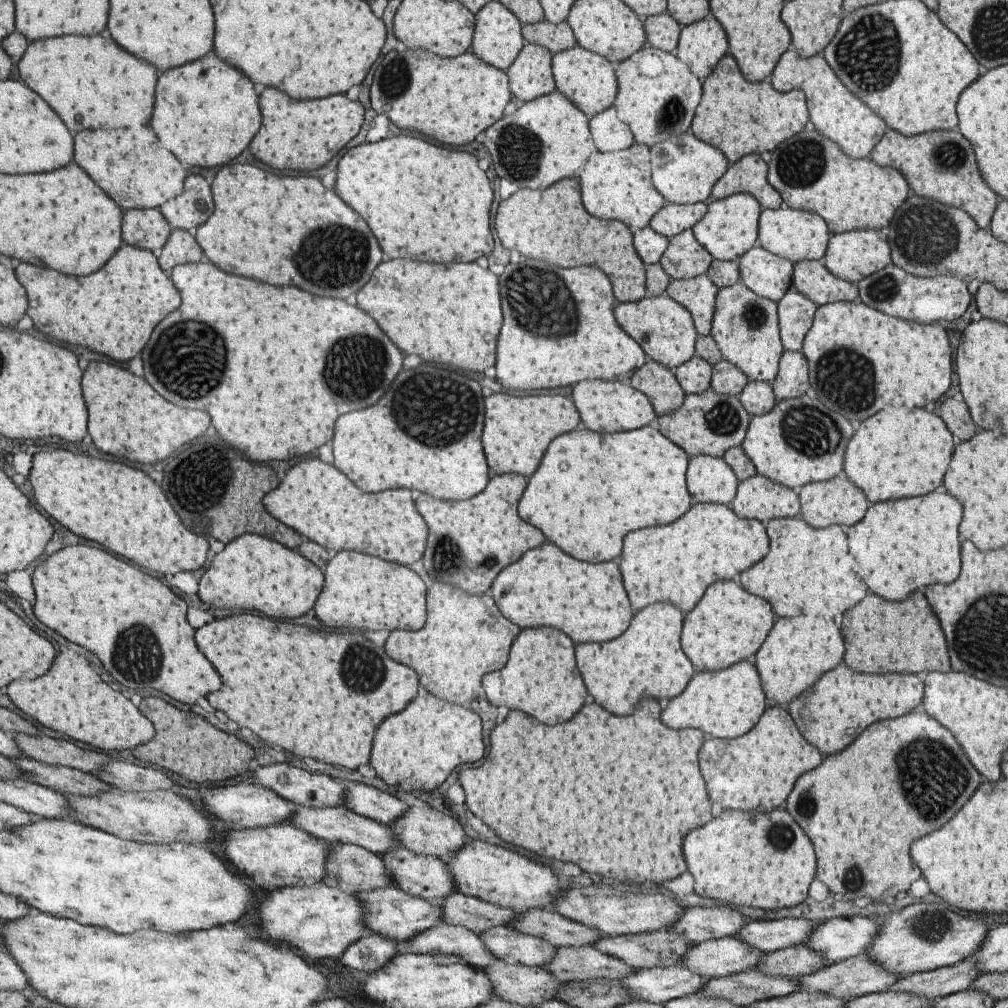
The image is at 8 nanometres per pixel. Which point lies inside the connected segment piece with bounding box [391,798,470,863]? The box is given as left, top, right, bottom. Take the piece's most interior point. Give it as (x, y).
(424, 830)

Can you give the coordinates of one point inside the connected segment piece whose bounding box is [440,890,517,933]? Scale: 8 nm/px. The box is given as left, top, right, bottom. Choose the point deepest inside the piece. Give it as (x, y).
(474, 914)

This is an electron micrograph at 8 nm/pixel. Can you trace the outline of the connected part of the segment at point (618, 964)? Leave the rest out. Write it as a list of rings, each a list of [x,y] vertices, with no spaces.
[[[590,945],[580,947],[556,947],[556,954],[550,962],[542,964],[544,972],[548,970],[556,980],[569,982],[580,980],[610,979],[622,980],[634,974],[635,968],[626,962],[612,958]]]

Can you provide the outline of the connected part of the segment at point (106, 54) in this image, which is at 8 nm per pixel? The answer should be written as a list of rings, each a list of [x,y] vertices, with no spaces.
[[[110,32],[29,42],[17,65],[18,74],[28,88],[39,93],[48,104],[52,104],[56,112],[60,112],[64,124],[72,133],[88,128],[114,128],[116,122],[124,122],[126,126],[150,122],[154,86],[158,86],[156,67],[120,48],[110,38]]]

